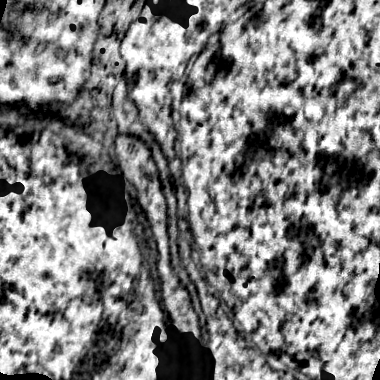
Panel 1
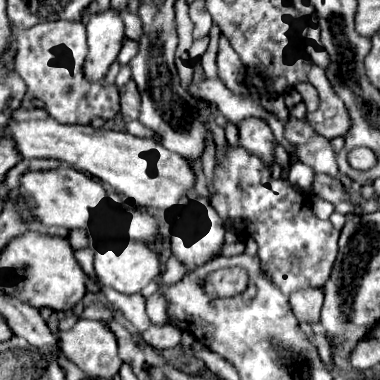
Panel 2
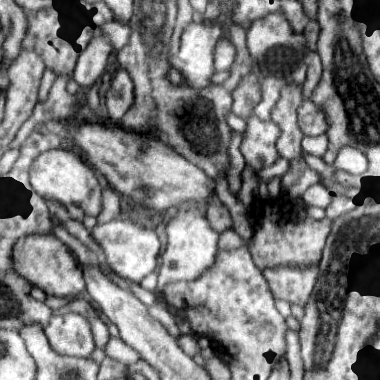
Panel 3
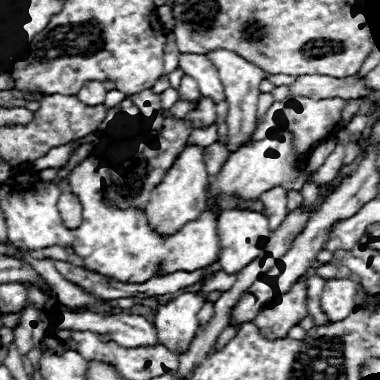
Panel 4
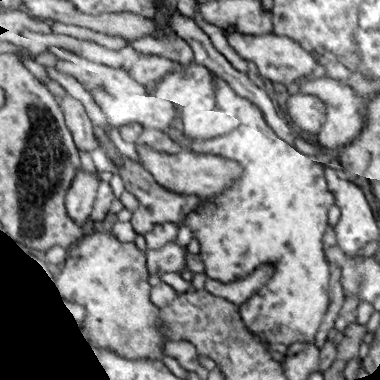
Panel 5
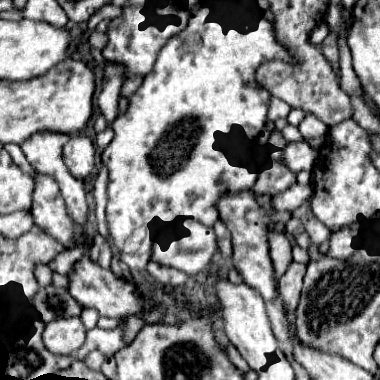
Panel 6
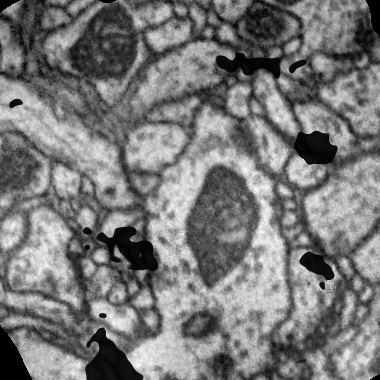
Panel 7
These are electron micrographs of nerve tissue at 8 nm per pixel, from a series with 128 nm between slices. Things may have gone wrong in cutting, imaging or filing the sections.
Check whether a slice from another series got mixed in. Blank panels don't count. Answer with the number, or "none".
1

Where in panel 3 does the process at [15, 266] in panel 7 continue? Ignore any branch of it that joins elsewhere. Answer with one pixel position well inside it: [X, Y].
[359, 112]

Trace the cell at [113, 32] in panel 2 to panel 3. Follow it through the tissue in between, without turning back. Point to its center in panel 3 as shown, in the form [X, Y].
[91, 64]

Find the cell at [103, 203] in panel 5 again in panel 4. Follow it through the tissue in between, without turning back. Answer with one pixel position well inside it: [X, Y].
[210, 83]

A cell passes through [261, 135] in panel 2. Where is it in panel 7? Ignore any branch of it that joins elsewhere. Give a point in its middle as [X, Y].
[104, 275]

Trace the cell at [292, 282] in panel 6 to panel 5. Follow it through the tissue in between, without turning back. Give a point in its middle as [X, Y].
[79, 126]

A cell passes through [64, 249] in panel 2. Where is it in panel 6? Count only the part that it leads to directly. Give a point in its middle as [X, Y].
[94, 287]

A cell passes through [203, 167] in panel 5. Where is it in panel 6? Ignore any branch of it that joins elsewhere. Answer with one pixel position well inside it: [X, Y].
[247, 222]

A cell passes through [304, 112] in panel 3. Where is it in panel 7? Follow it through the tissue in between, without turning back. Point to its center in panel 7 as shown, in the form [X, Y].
[117, 295]

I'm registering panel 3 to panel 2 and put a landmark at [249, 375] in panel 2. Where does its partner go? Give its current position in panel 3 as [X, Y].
[232, 369]

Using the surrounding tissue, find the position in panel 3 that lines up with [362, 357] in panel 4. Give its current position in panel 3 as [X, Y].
[6, 347]

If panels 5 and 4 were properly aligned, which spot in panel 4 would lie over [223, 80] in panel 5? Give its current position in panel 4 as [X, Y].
[237, 255]

